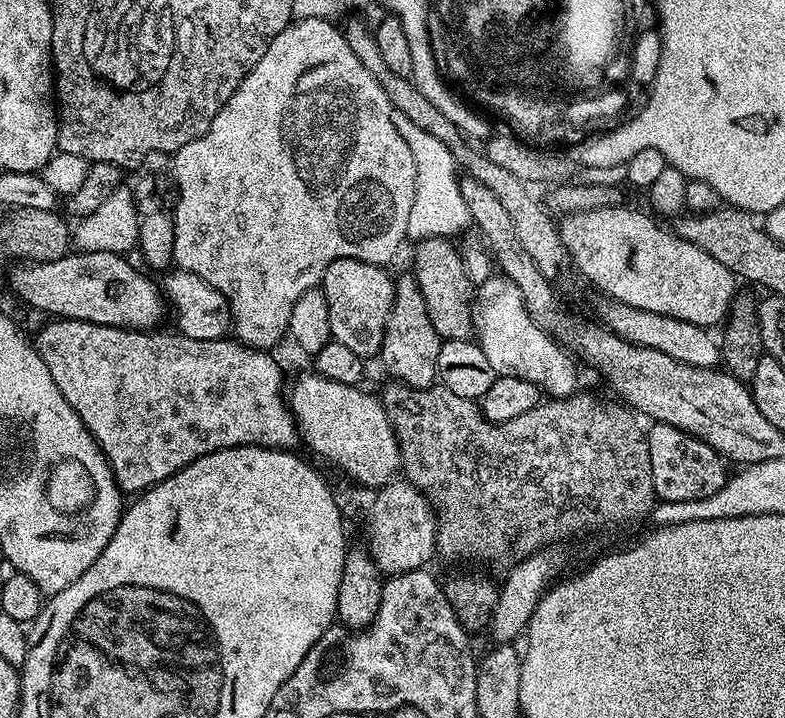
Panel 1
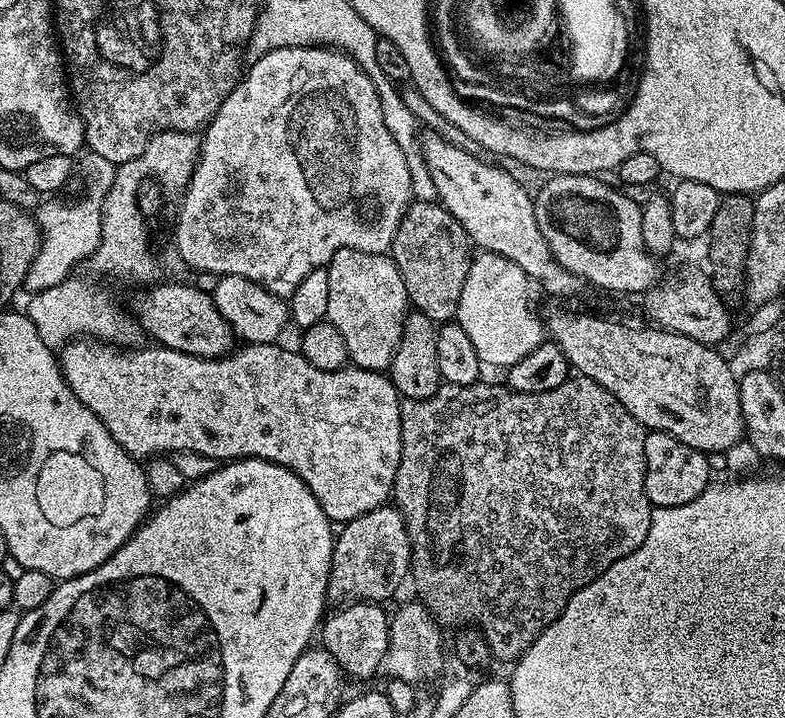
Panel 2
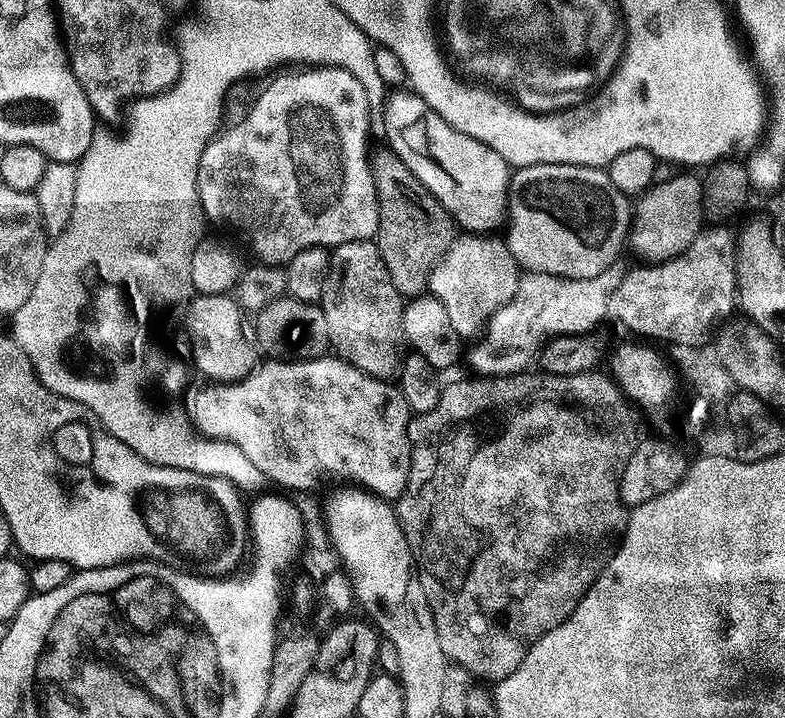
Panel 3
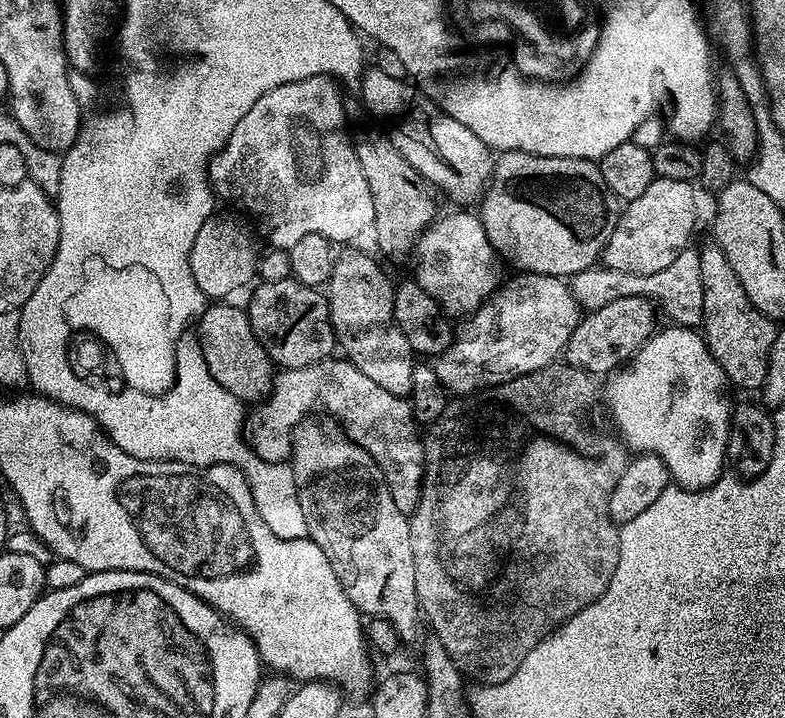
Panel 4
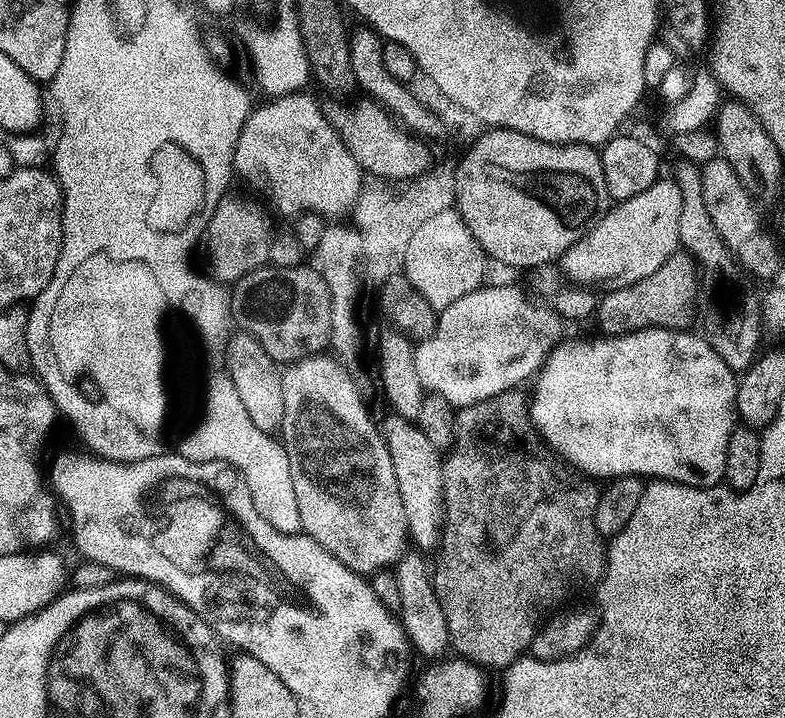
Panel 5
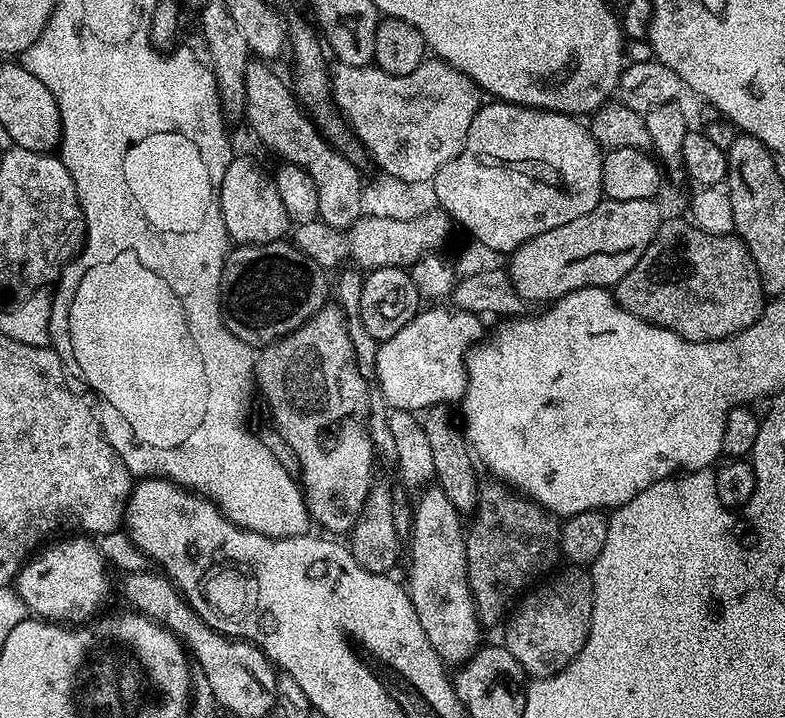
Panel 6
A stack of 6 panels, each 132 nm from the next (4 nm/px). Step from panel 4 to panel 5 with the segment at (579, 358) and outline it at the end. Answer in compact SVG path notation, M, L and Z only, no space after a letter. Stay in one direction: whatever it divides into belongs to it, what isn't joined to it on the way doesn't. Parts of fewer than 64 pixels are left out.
M677 250L649 277L605 291L605 296L599 297L594 320L604 327L601 329L605 333L612 336L620 336L623 332L637 332L639 328L659 326L675 329L677 326L687 325L684 323L691 318L696 300L698 304L696 284L698 288L698 272L692 257L683 250Z

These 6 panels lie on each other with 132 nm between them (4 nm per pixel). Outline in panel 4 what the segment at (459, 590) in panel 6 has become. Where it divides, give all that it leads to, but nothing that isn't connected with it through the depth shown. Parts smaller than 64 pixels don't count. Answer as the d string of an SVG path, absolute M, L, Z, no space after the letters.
M329 358L320 360L305 368L285 368L275 373L272 390L267 397L255 405L256 408L247 413L242 425L246 433L248 445L256 455L263 458L268 464L285 463L292 455L292 434L300 423L309 415L311 408L325 408L327 415L335 420L348 435L349 440L362 446L380 468L380 473L388 483L390 498L394 498L394 506L405 514L415 512L420 501L420 487L424 481L424 441L418 431L418 425L412 417L411 403L398 394L390 394L383 386L378 386L374 378L366 378L358 366L349 364L347 359Z

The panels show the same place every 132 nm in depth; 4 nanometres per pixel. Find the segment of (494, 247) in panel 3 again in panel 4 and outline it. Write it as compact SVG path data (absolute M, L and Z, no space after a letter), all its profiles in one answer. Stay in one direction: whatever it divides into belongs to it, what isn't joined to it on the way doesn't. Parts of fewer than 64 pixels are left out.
M452 210L434 219L415 244L415 283L436 299L445 313L467 317L489 301L502 284L501 257L496 255L479 215L472 210Z

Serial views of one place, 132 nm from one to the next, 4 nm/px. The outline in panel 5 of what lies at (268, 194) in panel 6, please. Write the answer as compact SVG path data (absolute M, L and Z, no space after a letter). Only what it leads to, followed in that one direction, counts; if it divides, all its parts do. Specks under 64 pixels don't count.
M226 194L218 202L218 206L214 210L214 214L208 223L206 233L206 244L208 240L208 264L211 275L219 280L225 286L231 286L240 280L246 274L250 274L250 270L258 270L268 264L268 255L270 254L270 246L272 245L272 237L274 235L274 227L268 221L268 216L264 213L264 208L260 204L255 204L248 196L232 196Z

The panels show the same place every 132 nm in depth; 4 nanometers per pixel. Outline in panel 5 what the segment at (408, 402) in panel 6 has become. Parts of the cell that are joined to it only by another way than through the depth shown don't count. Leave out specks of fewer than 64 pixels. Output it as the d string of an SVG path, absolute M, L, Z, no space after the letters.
M490 284L483 285L471 291L470 294L463 295L457 301L452 302L450 306L439 311L436 319L436 329L429 333L428 336L423 337L413 349L415 370L418 374L419 384L423 386L424 390L431 395L444 397L446 401L450 402L455 409L465 408L468 405L473 405L478 401L484 401L486 397L496 396L499 393L509 391L511 388L520 386L526 378L532 377L539 371L541 365L544 363L545 357L548 353L559 343L561 339L560 327L562 322L555 312L551 309L545 308L538 304L534 306L527 298L527 296L518 288L512 286L490 286Z

